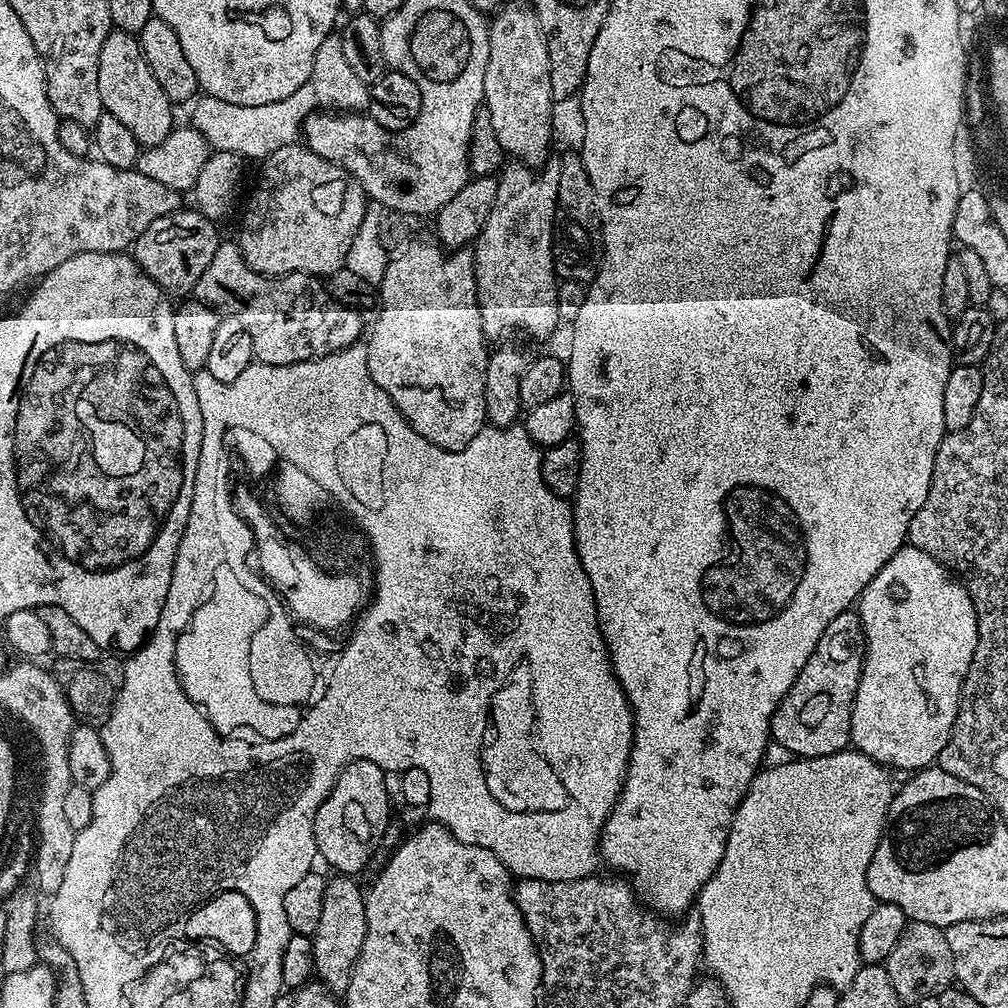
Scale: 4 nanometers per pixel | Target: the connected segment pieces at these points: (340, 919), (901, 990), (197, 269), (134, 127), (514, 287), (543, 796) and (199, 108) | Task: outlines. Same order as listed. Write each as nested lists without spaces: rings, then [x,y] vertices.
[[[348,874],[333,875],[333,880],[326,883],[326,894],[322,898],[322,914],[318,921],[318,930],[312,935],[314,946],[314,976],[319,983],[323,984],[333,994],[343,994],[350,986],[350,978],[354,974],[354,966],[358,962],[358,954],[362,950],[362,942],[366,942],[366,906],[364,898],[365,889],[355,884],[353,877]]]
[[[909,922],[902,930],[902,938],[898,938],[894,950],[890,950],[886,967],[890,974],[890,986],[898,990],[898,998],[902,998],[905,1005],[916,1006],[920,1001],[937,996],[939,992],[947,992],[953,987],[956,975],[954,974],[954,954],[950,954],[950,945],[946,943],[944,929],[927,924],[926,922]]]
[[[177,210],[150,222],[150,226],[146,230],[142,230],[142,234],[132,243],[130,249],[132,259],[136,261],[141,270],[159,288],[164,289],[165,293],[171,294],[173,297],[180,296],[176,298],[187,297],[195,289],[198,278],[202,278],[206,266],[210,266],[210,258],[214,258],[214,250],[218,250],[218,246],[222,242],[222,236],[216,233],[217,225],[213,221],[207,220],[200,211],[184,211]]]
[[[114,30],[106,38],[106,42],[102,42],[102,54],[98,54],[98,94],[102,94],[102,106],[105,113],[118,118],[118,122],[122,122],[122,126],[126,126],[126,130],[130,130],[130,134],[134,134],[134,138],[142,146],[160,144],[172,132],[174,105],[166,98],[162,86],[158,86],[154,74],[150,74],[150,66],[146,66],[146,58],[140,49],[140,41],[133,33]]]
[[[523,162],[505,163],[498,176],[498,194],[490,206],[490,218],[474,241],[476,293],[482,314],[482,330],[489,341],[496,342],[507,332],[525,332],[536,340],[544,340],[556,327],[561,327],[558,314],[558,273],[552,253],[552,230],[556,226],[560,166],[548,162],[539,170]]]
[[[521,662],[517,664],[515,668],[510,670],[508,679],[504,681],[504,685],[499,688],[499,690],[494,694],[494,698],[492,699],[492,706],[490,709],[490,735],[487,737],[487,739],[485,739],[482,745],[480,761],[482,761],[484,764],[484,777],[488,783],[490,794],[506,810],[510,810],[511,812],[557,812],[558,810],[562,810],[563,808],[568,807],[570,801],[568,798],[568,791],[566,790],[566,786],[562,786],[562,782],[558,778],[558,774],[554,774],[554,770],[546,762],[544,753],[538,747],[537,741],[536,744],[534,741],[532,741],[532,728],[534,732],[534,725],[536,724],[536,713],[534,711],[534,705],[532,702],[533,687],[532,670],[527,663]]]
[[[311,83],[303,84],[301,88],[294,90],[294,94],[290,94],[290,98],[282,98],[282,102],[266,102],[266,106],[234,106],[234,102],[222,102],[222,98],[205,95],[201,95],[192,106],[191,127],[197,128],[202,133],[209,149],[217,152],[230,151],[248,162],[250,160],[263,162],[270,154],[274,154],[274,150],[287,144],[297,143],[302,136],[304,119],[311,116],[318,108]]]

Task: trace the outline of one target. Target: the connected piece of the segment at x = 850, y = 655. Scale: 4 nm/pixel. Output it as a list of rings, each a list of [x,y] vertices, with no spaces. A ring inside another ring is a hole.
[[[852,610],[838,614],[838,618],[822,630],[814,654],[810,654],[806,666],[802,666],[802,674],[798,674],[794,686],[790,686],[776,707],[772,715],[771,739],[786,746],[796,758],[845,751],[852,739],[850,718],[863,665],[864,627],[860,617]]]

